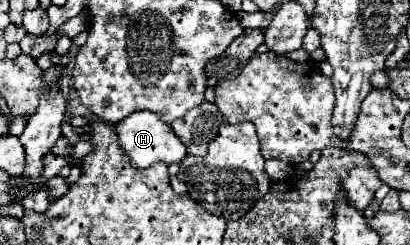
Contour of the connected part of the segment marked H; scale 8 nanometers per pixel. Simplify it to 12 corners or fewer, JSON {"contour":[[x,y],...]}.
{"contour":[[148,110],[116,124],[132,166],[182,162],[186,148]]}

